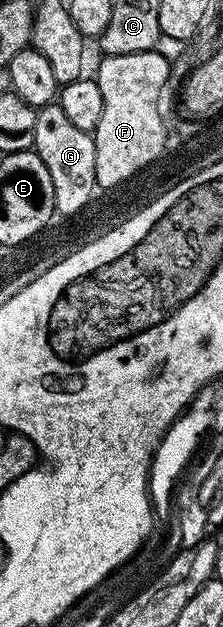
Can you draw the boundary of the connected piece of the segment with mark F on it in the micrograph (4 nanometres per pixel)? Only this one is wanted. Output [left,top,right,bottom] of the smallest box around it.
[93,49,171,189]

